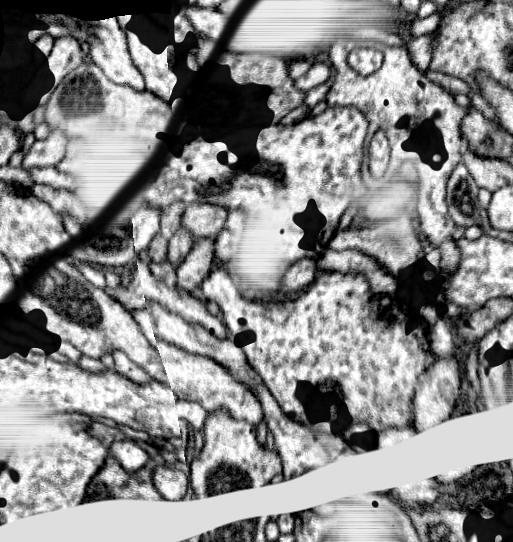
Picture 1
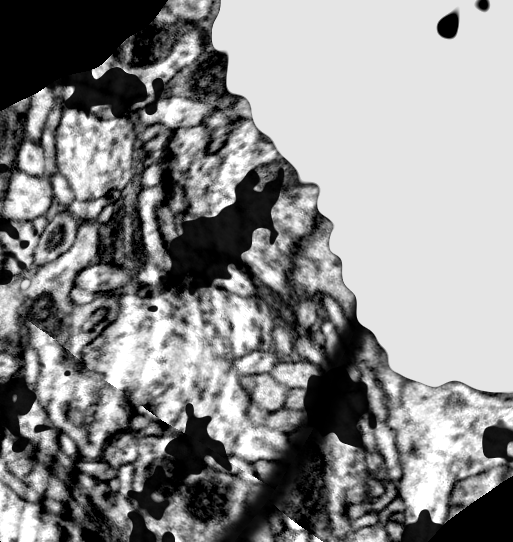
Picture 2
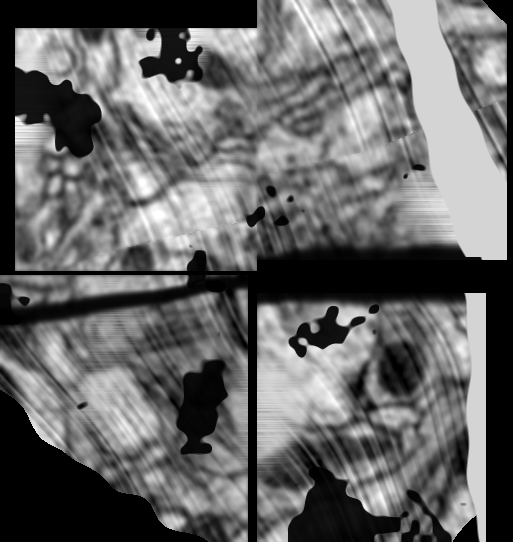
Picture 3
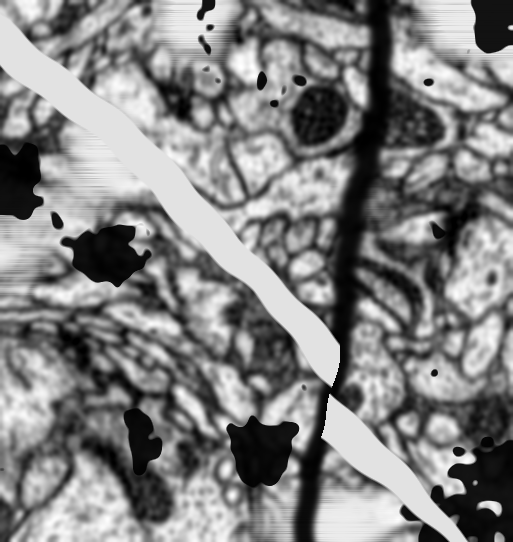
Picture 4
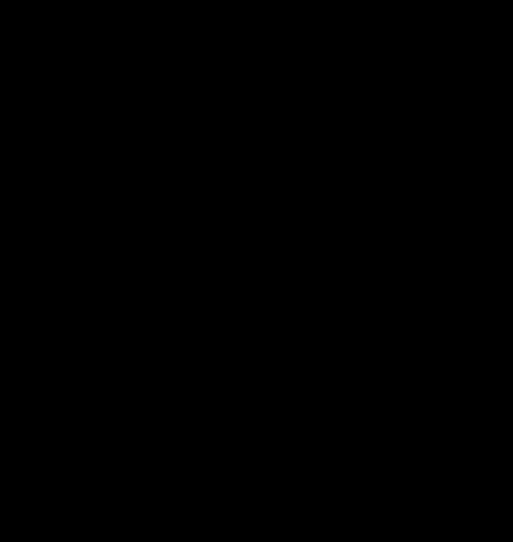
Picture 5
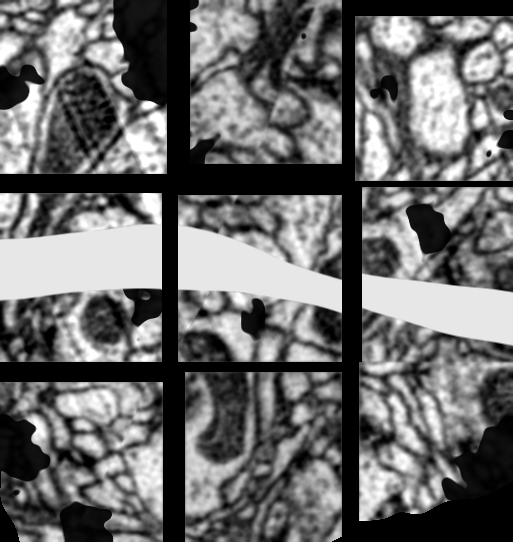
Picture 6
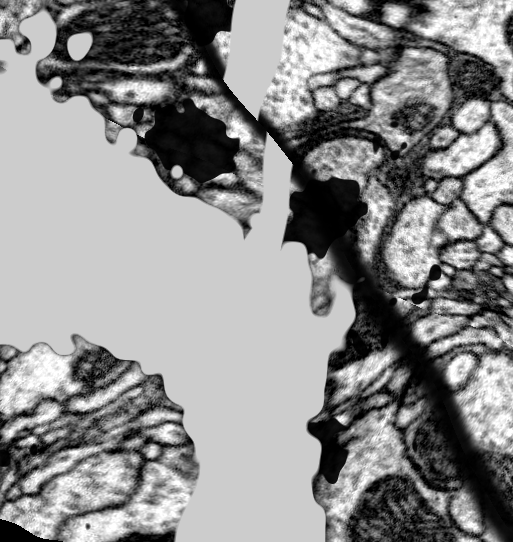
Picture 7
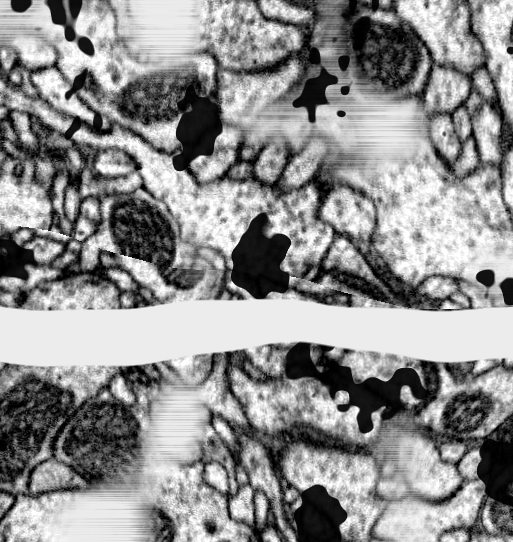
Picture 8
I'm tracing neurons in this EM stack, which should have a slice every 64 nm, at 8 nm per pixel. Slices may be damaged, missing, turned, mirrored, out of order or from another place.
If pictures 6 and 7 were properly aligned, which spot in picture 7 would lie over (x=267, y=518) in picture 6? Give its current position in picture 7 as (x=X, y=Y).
(x=42, y=460)

